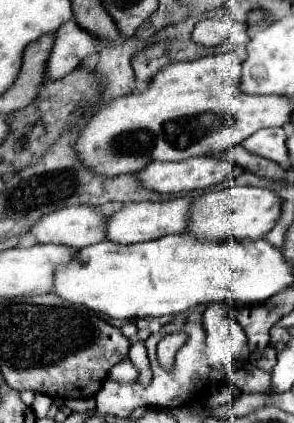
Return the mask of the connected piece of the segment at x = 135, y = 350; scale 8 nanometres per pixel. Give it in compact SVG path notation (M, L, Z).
M135 340L135 342L131 344L129 358L131 358L131 362L139 368L139 382L150 382L152 380L152 372L149 372L149 362L147 362L145 342Z

